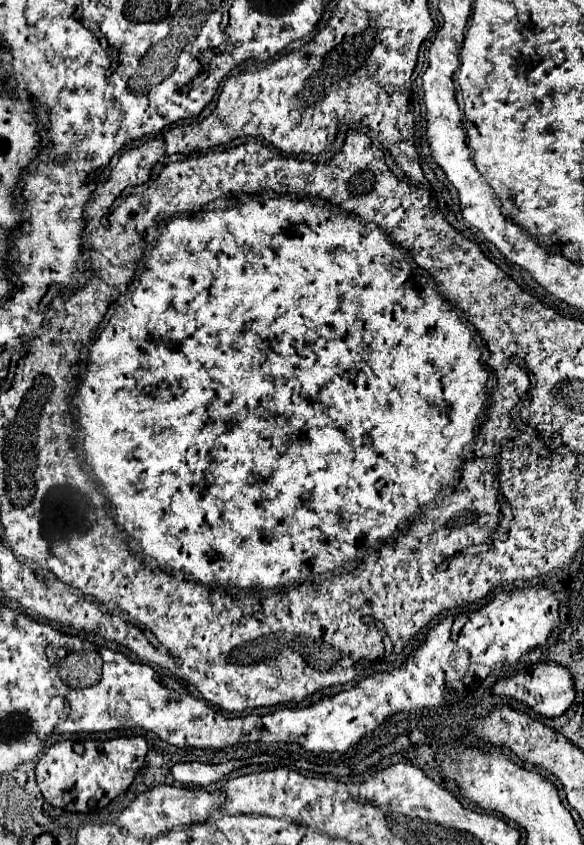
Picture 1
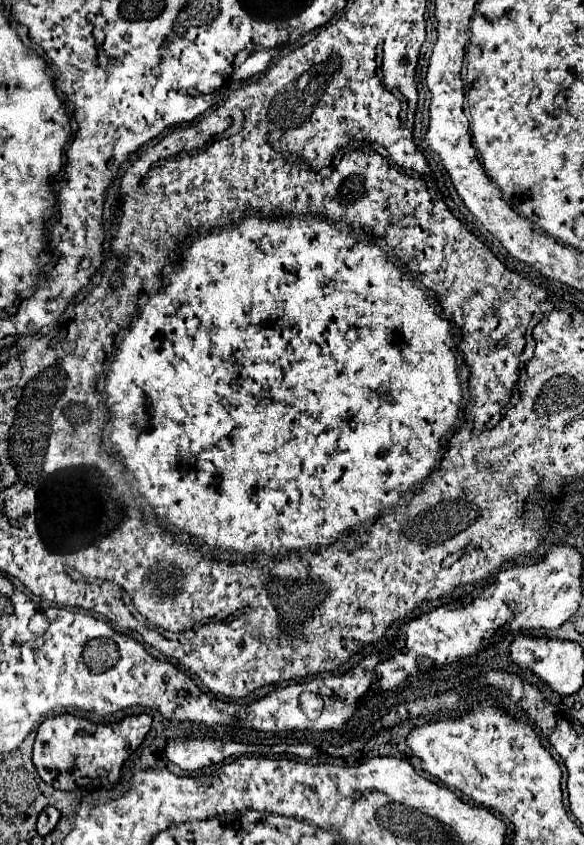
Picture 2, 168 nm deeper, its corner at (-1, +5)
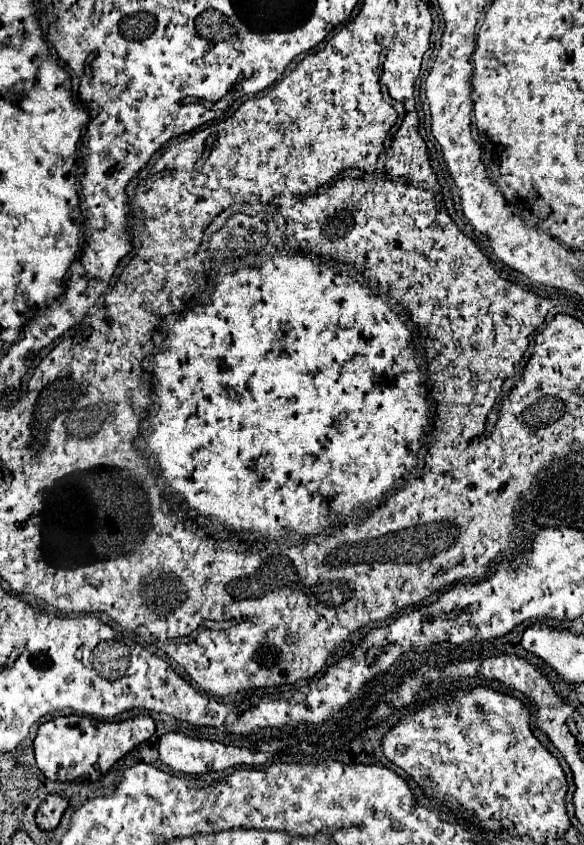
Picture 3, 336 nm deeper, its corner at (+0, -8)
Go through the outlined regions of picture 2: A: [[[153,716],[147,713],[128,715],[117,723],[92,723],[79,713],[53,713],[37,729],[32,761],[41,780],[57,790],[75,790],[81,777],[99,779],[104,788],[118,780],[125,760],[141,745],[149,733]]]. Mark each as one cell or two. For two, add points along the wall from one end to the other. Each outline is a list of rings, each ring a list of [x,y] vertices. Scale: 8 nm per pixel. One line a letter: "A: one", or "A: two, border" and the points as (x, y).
A: one

